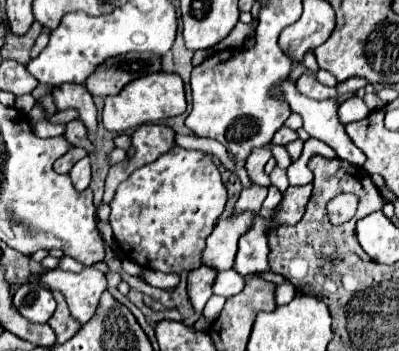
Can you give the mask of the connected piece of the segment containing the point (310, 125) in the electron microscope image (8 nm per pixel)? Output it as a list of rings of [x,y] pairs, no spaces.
[[[288,74],[288,78],[284,78],[284,82],[276,82],[276,86],[272,88],[272,96],[278,96],[278,94],[280,94],[280,98],[290,106],[292,112],[296,112],[296,114],[302,116],[302,120],[304,120],[304,126],[302,126],[302,128],[304,128],[312,138],[318,138],[318,140],[326,142],[328,146],[332,146],[332,148],[336,150],[336,154],[338,154],[342,160],[350,162],[352,166],[362,166],[362,164],[364,164],[364,152],[362,152],[360,148],[356,148],[356,146],[350,142],[348,134],[344,132],[344,124],[338,120],[338,108],[336,108],[336,102],[334,102],[334,100],[322,100],[322,102],[318,102],[318,100],[312,100],[312,98],[304,98],[304,96],[296,90],[296,82],[292,80],[290,74]]]

